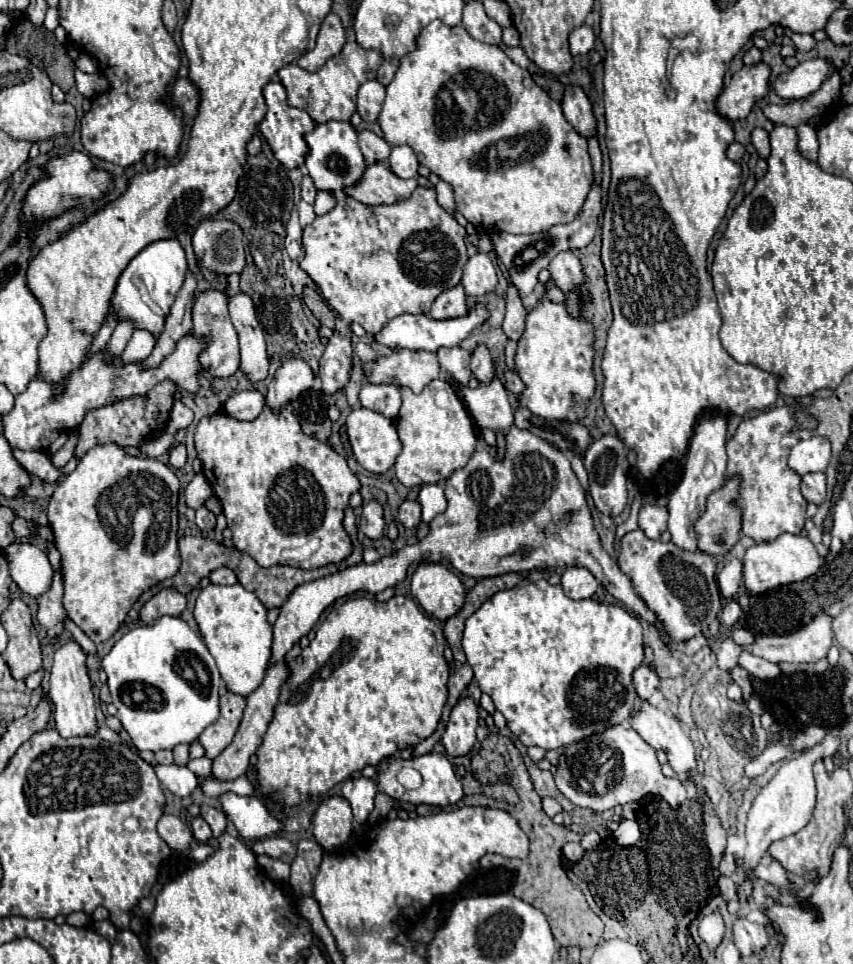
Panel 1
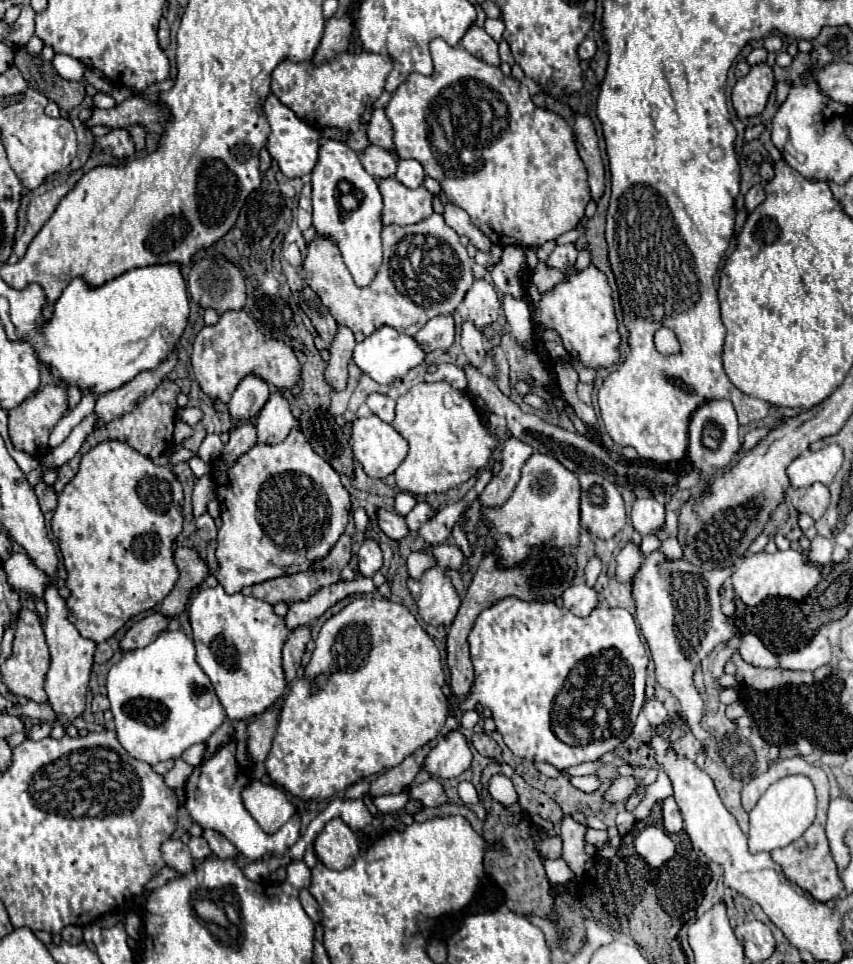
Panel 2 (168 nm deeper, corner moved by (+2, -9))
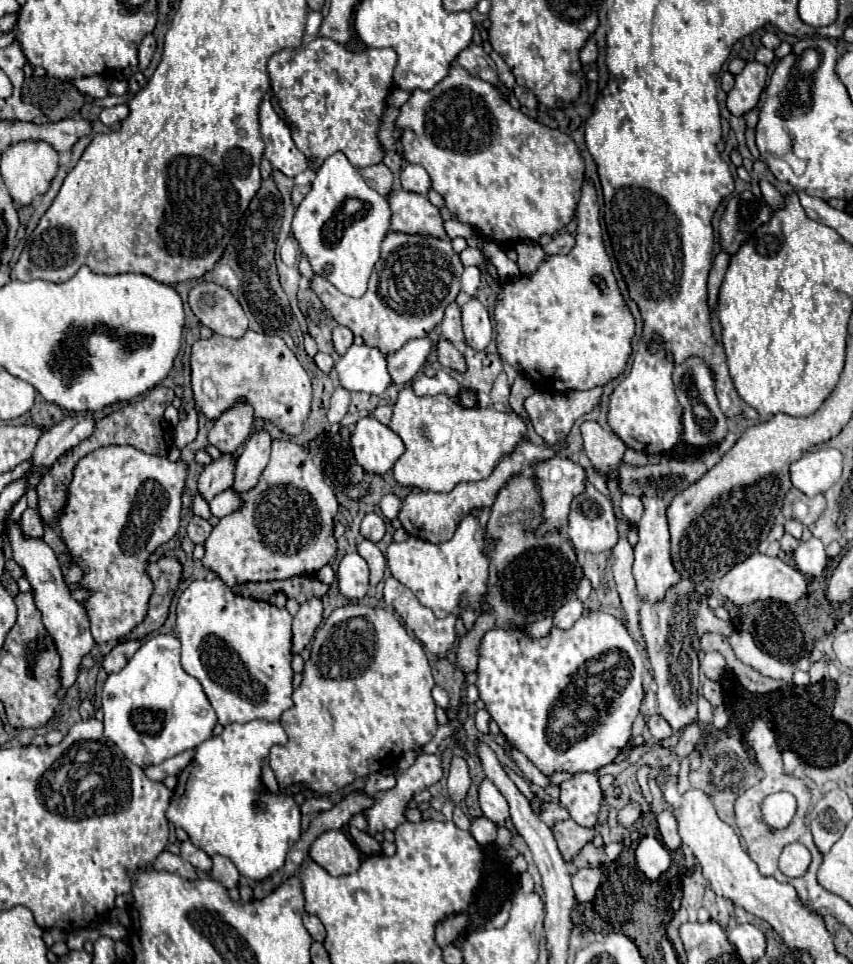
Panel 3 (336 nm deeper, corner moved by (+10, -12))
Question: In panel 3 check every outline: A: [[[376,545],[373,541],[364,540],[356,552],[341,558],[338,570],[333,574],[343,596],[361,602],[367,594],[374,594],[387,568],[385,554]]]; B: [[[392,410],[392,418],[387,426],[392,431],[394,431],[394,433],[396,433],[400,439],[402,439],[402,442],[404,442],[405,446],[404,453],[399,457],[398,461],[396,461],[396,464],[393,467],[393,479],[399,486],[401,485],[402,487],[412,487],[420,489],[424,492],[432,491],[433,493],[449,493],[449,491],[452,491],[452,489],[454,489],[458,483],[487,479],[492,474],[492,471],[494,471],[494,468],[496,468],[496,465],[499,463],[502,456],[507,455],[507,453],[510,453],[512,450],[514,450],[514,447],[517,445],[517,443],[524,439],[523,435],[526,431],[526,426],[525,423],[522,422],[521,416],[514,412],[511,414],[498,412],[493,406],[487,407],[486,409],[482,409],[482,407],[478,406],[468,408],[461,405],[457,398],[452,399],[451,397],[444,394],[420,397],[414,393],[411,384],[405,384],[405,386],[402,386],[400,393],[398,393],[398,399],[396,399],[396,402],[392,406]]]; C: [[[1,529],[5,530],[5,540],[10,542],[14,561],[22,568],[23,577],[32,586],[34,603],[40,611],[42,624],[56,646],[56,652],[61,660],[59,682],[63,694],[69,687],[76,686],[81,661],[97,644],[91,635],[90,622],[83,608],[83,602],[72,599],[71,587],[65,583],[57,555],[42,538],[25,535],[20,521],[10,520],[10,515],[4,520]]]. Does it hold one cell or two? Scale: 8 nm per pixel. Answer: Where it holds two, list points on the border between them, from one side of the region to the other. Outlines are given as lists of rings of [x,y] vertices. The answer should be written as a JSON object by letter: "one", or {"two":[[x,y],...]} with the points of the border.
{"A":{"two":[[356,552],[368,566],[367,582],[369,593]]},"B":"one","C":"one"}

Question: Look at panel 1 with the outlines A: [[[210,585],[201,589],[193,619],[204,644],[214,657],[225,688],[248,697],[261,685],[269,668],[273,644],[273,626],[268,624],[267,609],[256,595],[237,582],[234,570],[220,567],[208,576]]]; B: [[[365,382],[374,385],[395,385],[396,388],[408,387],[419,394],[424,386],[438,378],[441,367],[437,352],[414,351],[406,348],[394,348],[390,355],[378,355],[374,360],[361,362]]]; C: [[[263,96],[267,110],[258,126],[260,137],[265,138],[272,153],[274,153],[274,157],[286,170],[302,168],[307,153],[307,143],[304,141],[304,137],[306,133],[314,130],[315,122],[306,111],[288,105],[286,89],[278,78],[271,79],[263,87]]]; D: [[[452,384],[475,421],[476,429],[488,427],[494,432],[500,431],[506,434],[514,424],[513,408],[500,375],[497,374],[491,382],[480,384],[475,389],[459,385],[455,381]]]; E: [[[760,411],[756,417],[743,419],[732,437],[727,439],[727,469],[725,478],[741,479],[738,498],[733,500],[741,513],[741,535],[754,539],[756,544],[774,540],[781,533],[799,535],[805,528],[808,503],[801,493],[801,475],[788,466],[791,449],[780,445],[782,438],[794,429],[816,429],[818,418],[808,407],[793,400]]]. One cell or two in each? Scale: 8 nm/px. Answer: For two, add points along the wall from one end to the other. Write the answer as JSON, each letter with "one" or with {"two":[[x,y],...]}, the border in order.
{"A":{"two":[[236,581],[234,584],[228,585],[210,583]]},"B":"one","C":"one","D":"one","E":"one"}

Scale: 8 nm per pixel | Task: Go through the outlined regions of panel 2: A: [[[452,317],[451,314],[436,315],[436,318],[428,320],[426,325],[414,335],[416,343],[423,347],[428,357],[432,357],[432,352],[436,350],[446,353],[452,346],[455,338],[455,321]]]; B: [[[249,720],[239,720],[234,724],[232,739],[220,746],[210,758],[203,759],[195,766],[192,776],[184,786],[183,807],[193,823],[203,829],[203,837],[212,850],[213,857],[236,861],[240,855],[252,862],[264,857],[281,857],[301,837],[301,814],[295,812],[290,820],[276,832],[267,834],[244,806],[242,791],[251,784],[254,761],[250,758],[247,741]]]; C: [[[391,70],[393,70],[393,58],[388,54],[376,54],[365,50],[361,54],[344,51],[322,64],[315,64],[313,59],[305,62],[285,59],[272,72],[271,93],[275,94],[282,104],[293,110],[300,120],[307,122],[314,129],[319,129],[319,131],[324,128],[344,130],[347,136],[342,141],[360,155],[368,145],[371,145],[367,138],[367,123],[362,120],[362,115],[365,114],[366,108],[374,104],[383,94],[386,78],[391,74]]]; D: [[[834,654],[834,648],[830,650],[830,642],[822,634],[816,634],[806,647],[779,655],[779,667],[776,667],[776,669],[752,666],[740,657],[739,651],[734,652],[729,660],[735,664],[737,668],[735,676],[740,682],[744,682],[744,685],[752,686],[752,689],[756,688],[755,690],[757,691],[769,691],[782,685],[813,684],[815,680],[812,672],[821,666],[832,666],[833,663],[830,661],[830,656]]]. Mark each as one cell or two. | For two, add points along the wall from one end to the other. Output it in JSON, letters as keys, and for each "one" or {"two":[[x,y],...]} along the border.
{"A":"one","B":{"two":[[203,829],[213,829],[221,833],[240,854]]},"C":"one","D":{"two":[[779,667],[808,670],[811,673]]}}

